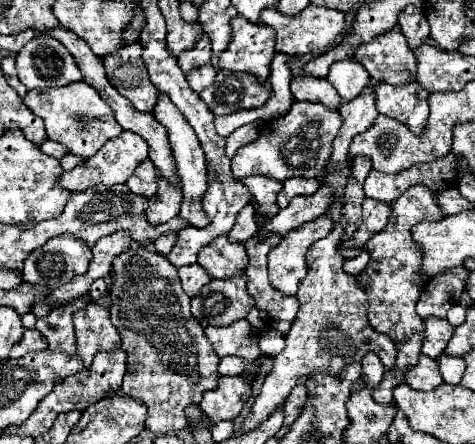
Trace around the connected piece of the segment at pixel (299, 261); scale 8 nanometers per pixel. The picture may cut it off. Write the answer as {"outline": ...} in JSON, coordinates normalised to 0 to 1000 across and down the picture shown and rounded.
{"outline":[[[669,489],[636,511],[611,520],[594,543],[564,570],[568,633],[598,664],[623,664],[627,637],[644,624],[644,565],[657,547],[686,534],[699,520],[691,489]]]}

